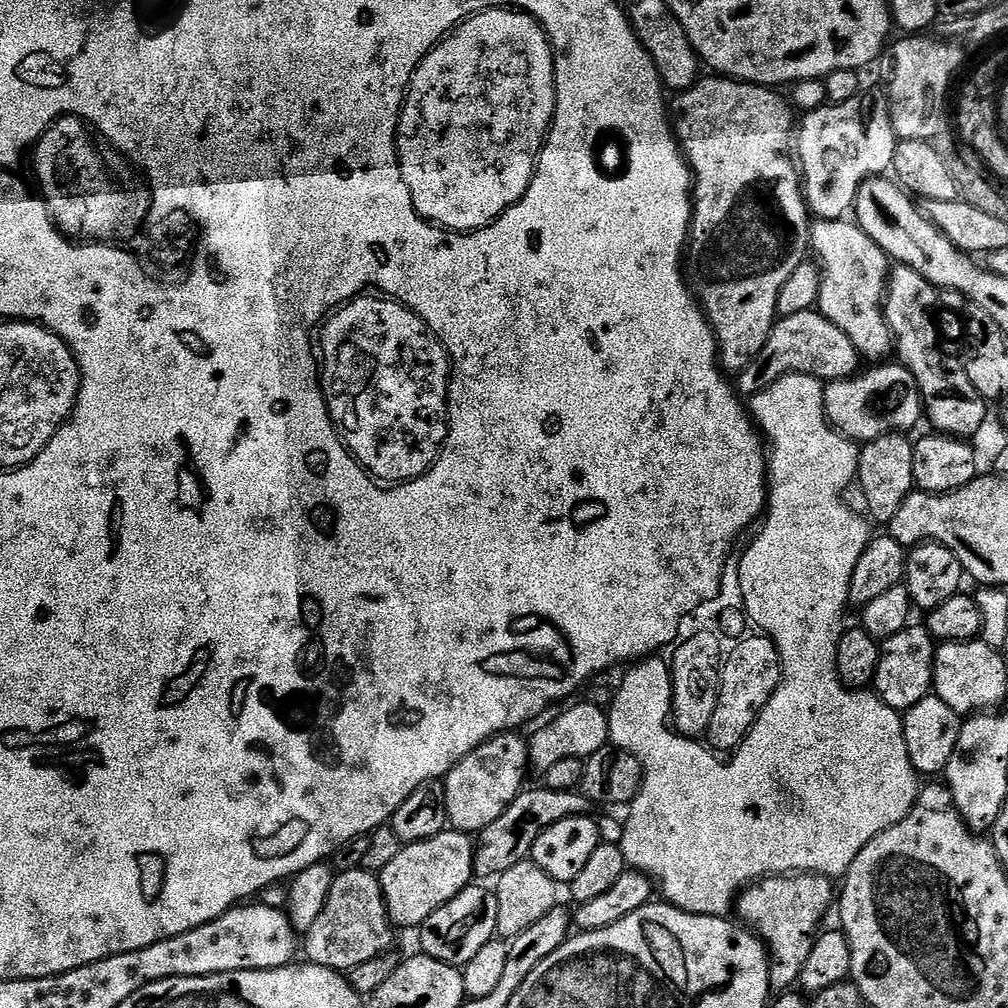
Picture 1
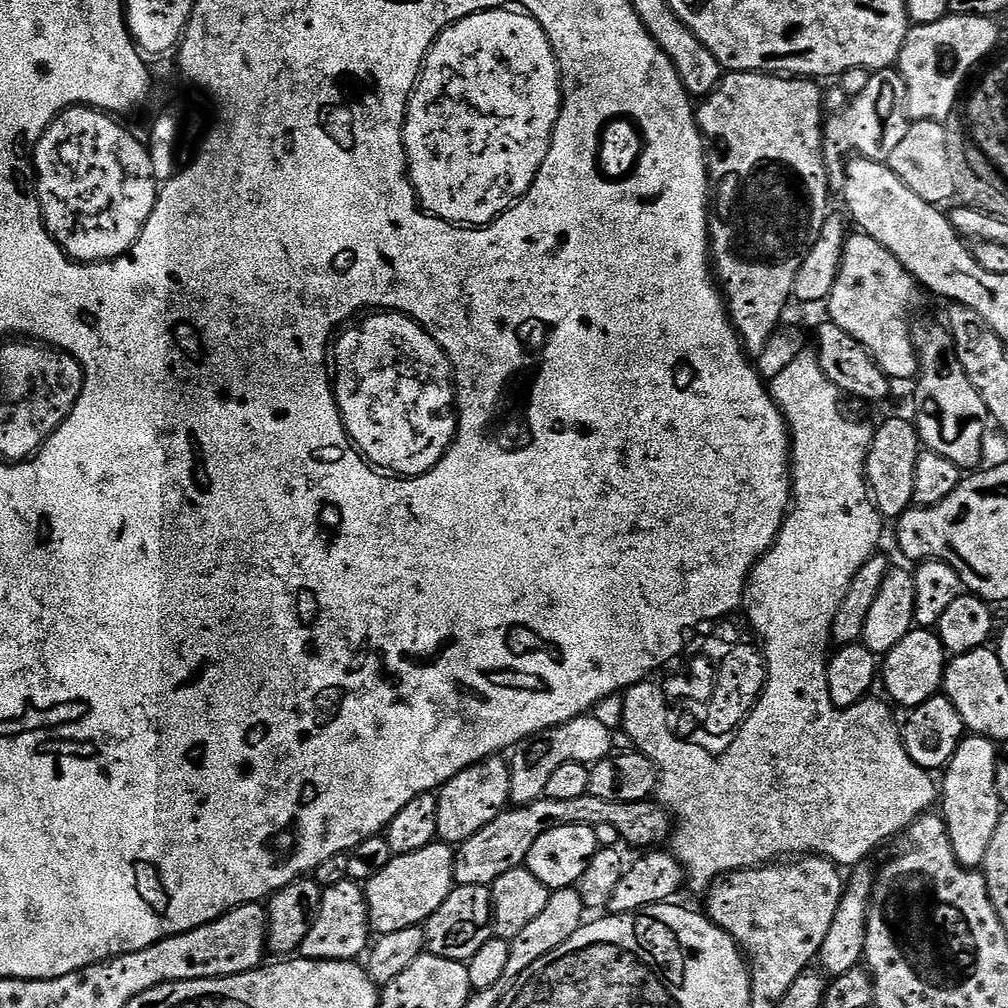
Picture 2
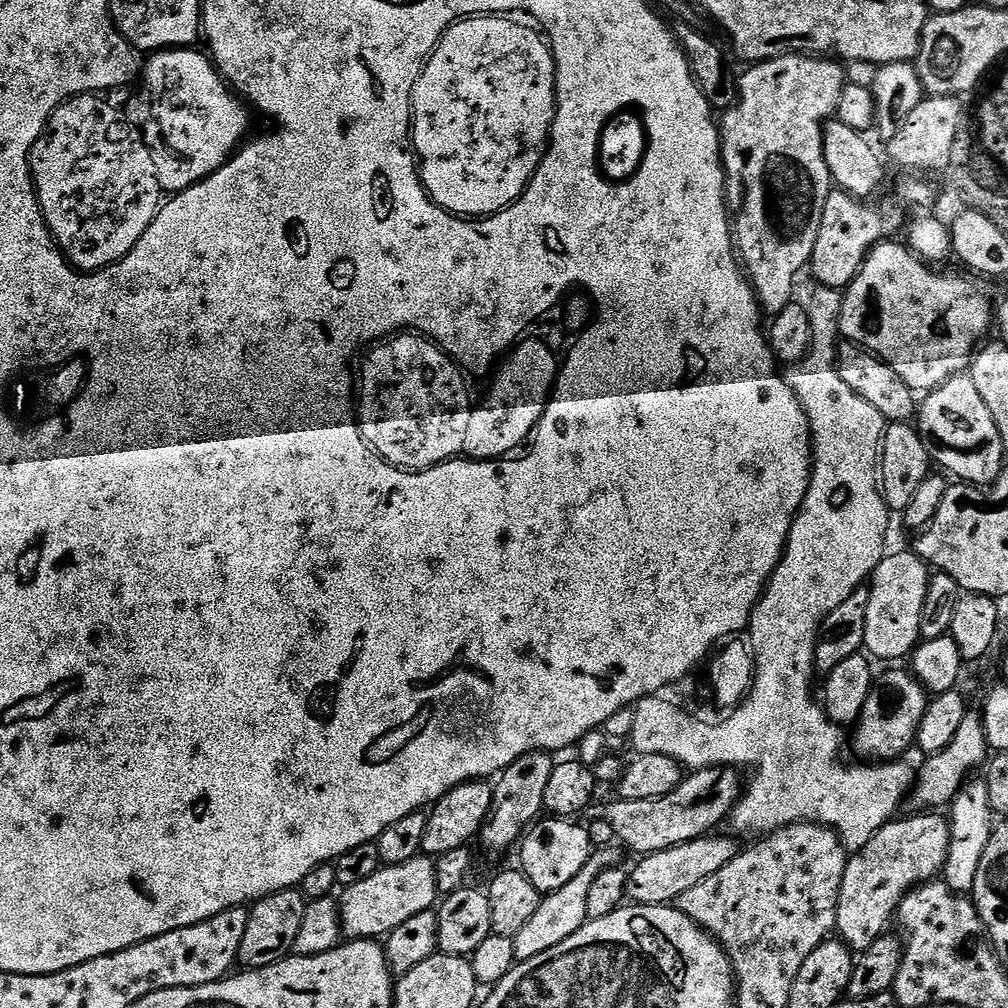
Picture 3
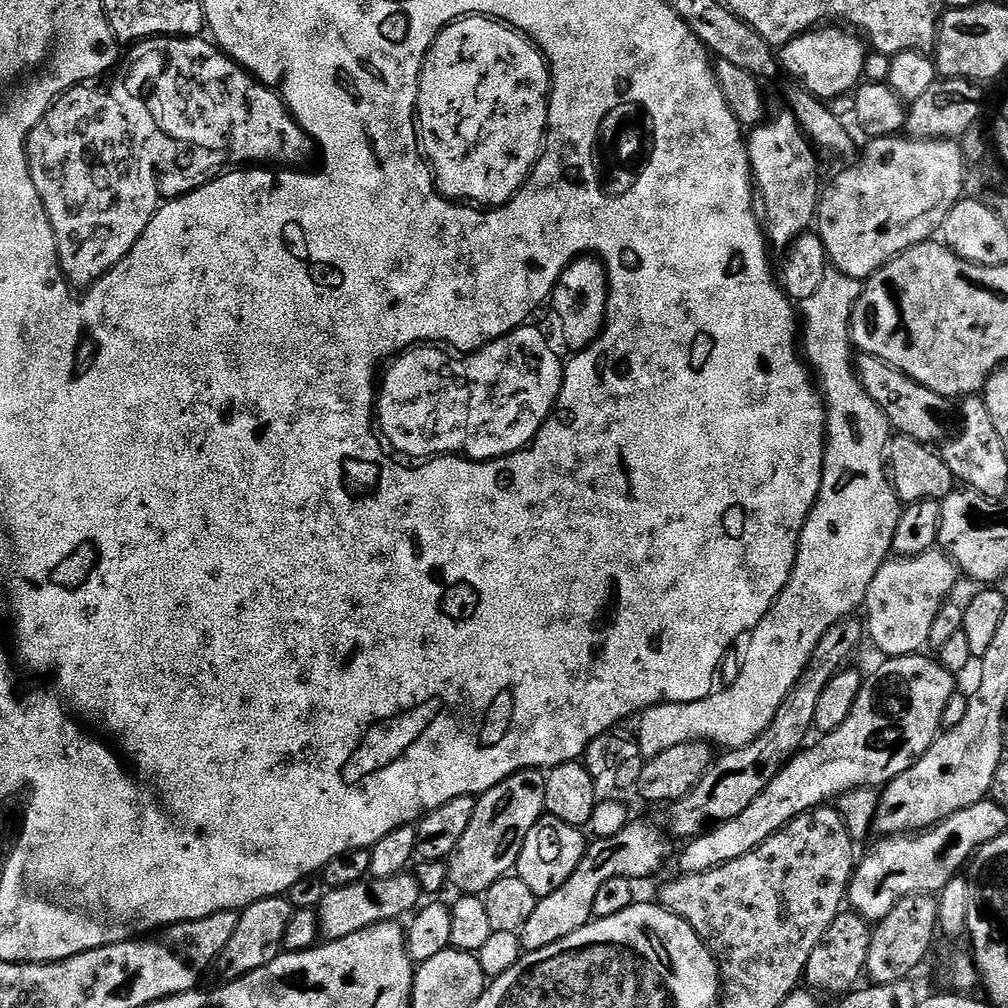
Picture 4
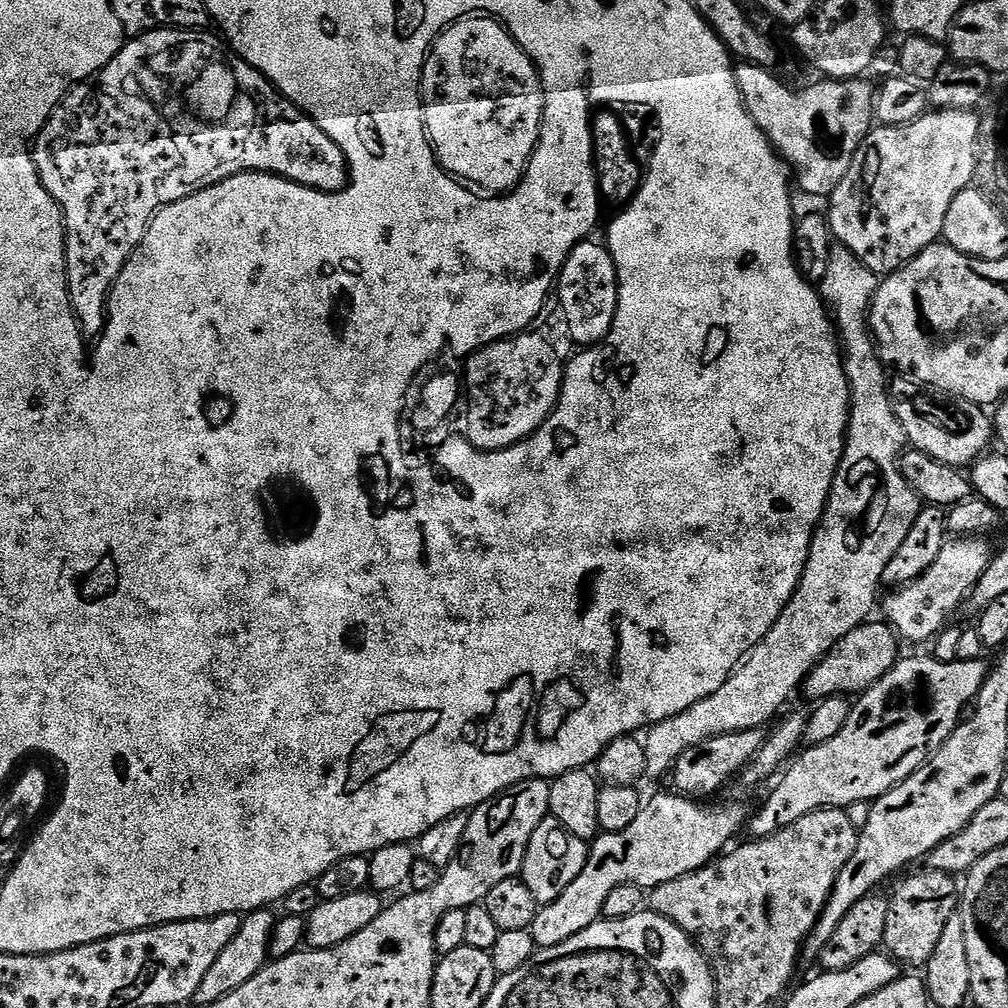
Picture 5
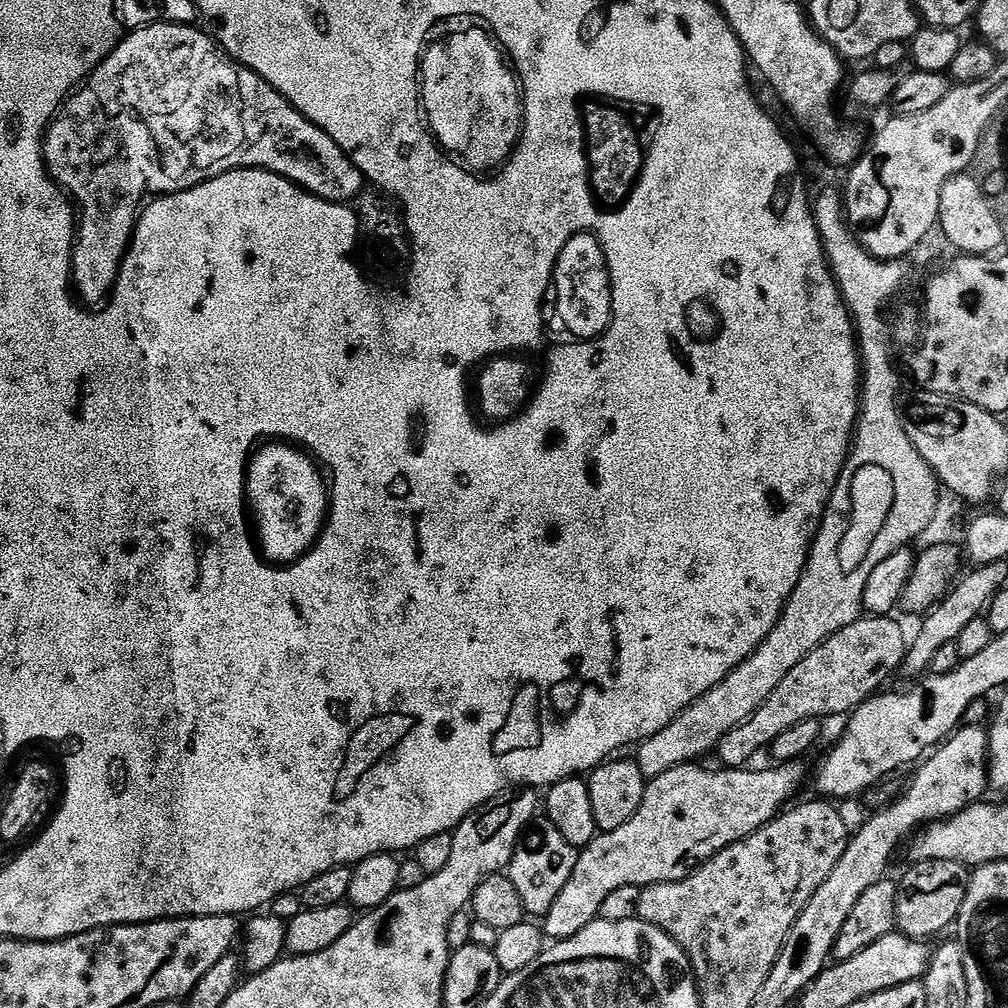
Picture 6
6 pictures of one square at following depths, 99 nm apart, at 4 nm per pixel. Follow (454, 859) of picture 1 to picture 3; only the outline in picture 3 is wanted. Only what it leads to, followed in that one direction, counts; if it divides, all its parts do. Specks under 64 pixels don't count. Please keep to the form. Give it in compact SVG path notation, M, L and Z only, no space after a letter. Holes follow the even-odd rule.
M427 855L415 856L405 864L382 866L370 878L339 893L340 929L348 940L387 938L402 922L414 918L414 914L429 911L436 899L436 866Z

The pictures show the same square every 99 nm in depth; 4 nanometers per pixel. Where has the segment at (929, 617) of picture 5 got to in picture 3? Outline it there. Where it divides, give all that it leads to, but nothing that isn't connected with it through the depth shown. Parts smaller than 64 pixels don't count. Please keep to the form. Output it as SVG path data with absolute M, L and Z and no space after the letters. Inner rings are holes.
M908 550L908 552L896 552L893 554L885 555L884 559L881 560L878 567L873 570L870 577L870 587L868 593L870 594L870 606L866 606L866 638L864 639L864 647L869 657L875 658L877 661L880 660L896 660L892 662L900 662L900 659L911 657L912 653L916 651L917 644L921 643L920 639L920 623L922 622L922 605L926 603L926 590L928 589L928 582L930 579L930 568L929 565L925 564L919 556L916 555L915 551Z

